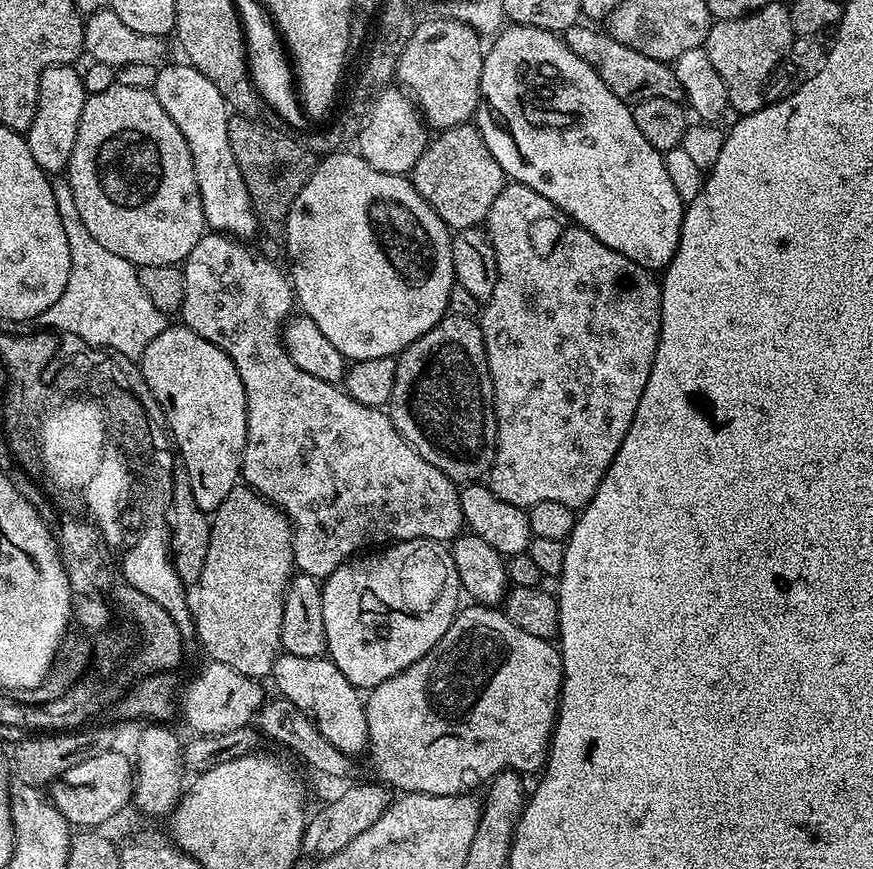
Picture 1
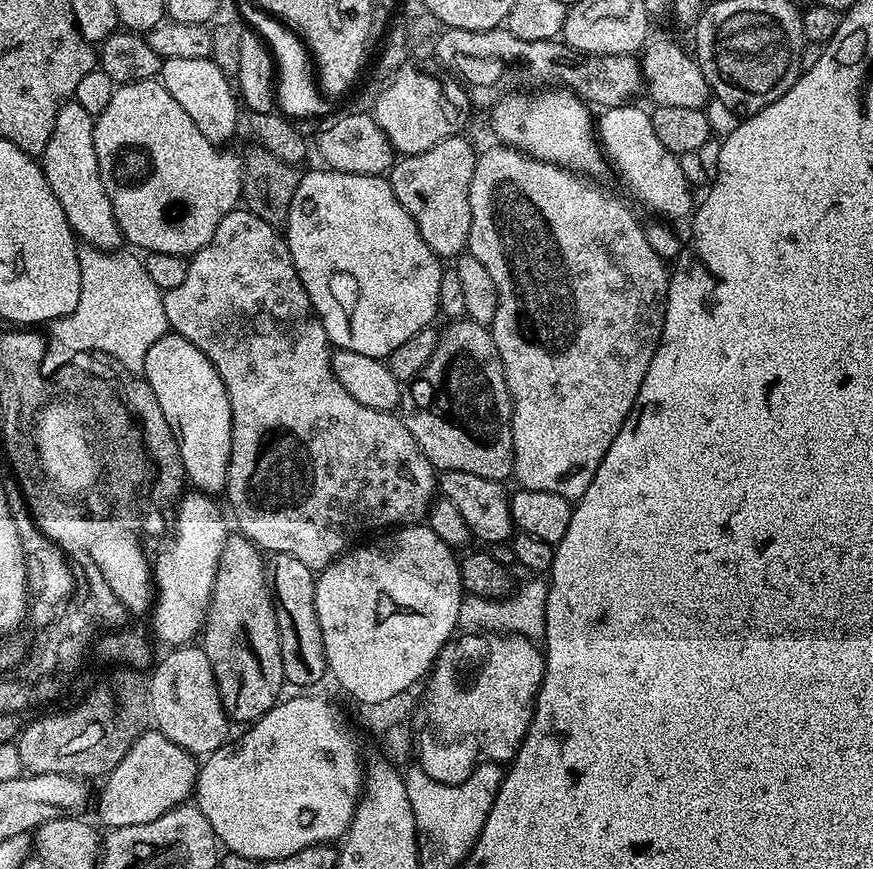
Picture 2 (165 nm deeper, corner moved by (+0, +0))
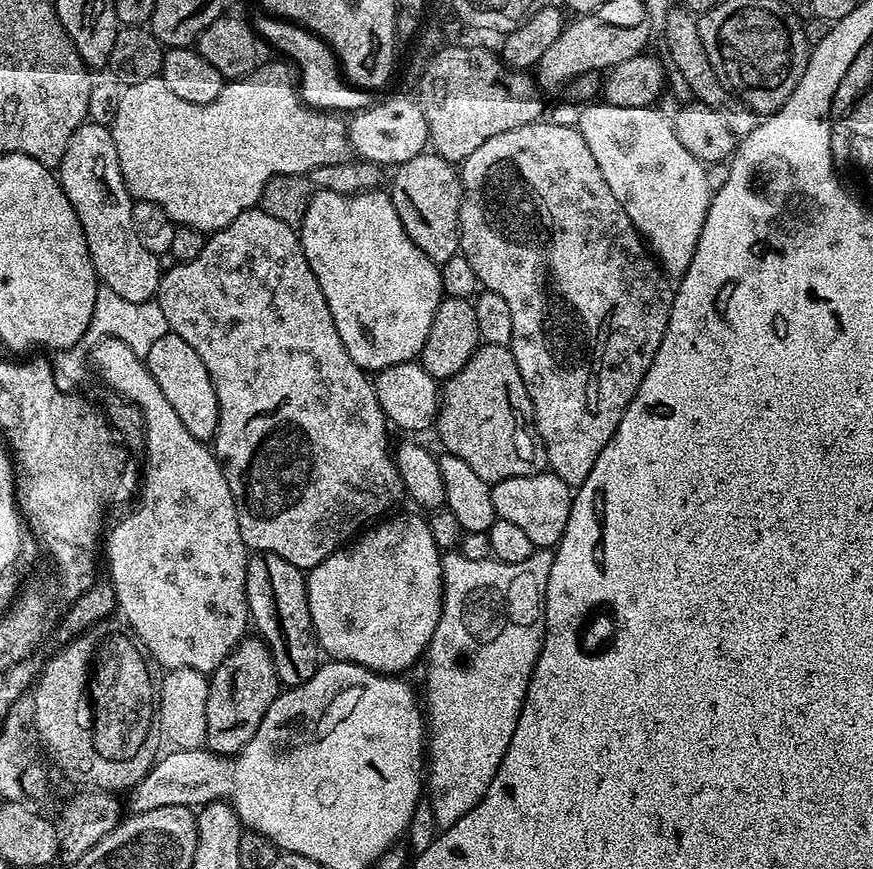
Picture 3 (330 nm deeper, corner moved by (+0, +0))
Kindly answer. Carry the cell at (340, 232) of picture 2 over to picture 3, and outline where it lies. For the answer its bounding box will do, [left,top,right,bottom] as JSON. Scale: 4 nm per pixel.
[298,191,444,374]

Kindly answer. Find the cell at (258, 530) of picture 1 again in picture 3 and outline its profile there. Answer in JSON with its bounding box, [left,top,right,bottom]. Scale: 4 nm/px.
[206,634,282,756]

